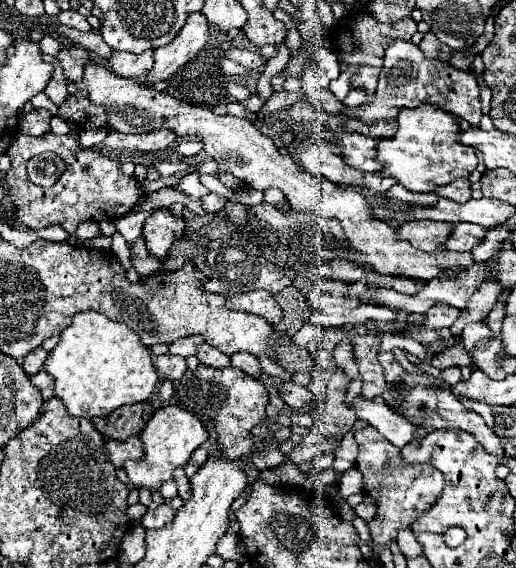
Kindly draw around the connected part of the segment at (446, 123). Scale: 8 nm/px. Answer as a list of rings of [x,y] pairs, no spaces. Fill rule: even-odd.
[[[401,109],[397,121],[399,121],[399,127],[397,127],[395,137],[391,137],[387,141],[379,141],[377,157],[379,157],[379,161],[383,161],[383,171],[379,171],[377,175],[397,179],[397,183],[405,185],[413,193],[427,193],[427,191],[435,191],[437,187],[447,185],[459,177],[469,177],[475,171],[475,167],[477,167],[475,149],[465,147],[459,141],[459,117],[455,117],[443,109]]]

